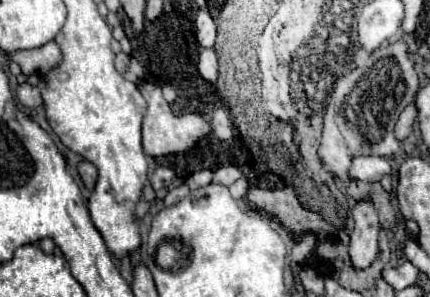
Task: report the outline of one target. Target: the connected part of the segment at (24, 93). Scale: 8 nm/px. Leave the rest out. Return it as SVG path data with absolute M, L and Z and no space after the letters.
M24 83L20 85L18 89L18 99L22 105L26 107L40 107L42 105L42 95L40 95L40 89L30 85L30 83Z

